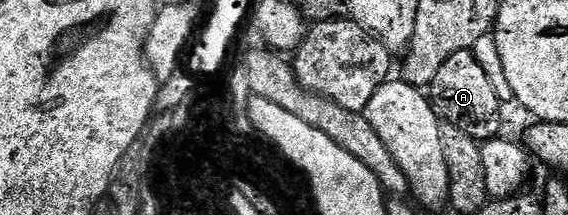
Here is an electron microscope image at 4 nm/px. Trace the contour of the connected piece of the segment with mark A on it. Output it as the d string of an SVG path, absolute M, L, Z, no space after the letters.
M472 50L455 52L455 56L445 61L433 83L427 87L427 97L432 102L438 118L459 128L459 132L467 132L467 136L476 138L480 143L494 139L502 133L500 130L503 103L491 85L487 72L483 72L483 64L479 64Z

